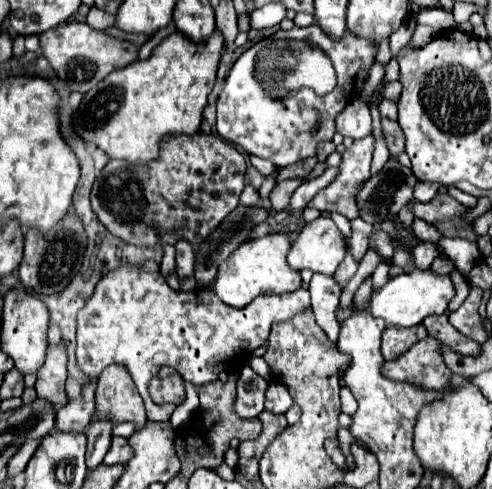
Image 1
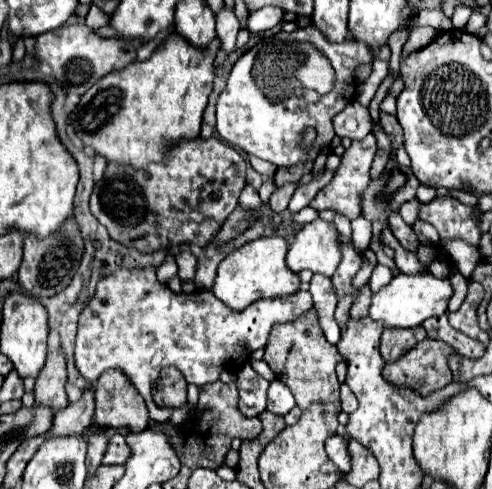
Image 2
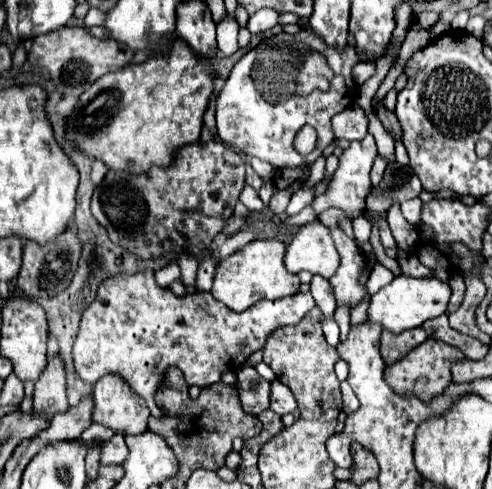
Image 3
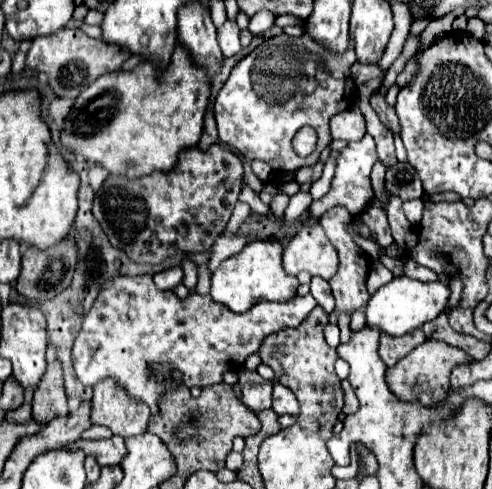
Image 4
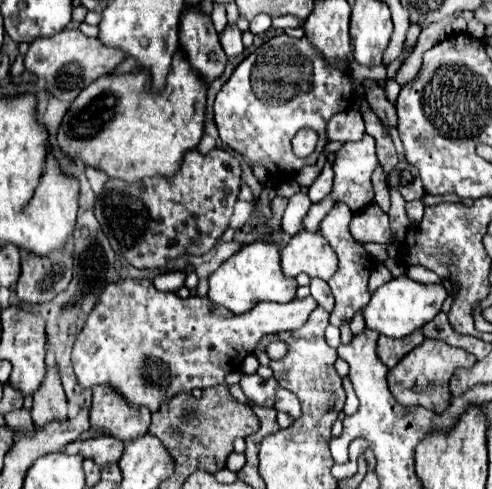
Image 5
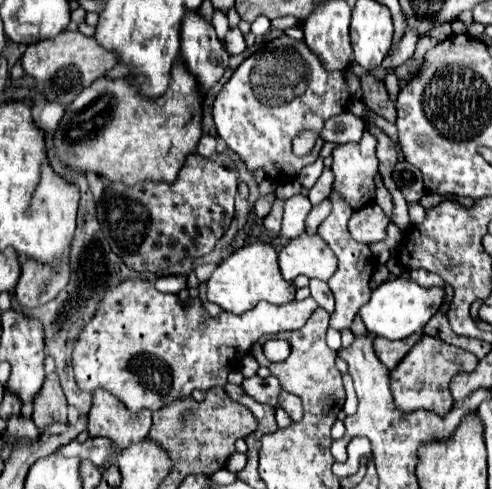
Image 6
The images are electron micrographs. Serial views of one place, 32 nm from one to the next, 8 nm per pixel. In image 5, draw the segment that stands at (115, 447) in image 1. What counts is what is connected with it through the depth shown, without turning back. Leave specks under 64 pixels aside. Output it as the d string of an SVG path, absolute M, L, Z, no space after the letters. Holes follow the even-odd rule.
M100 436L86 442L78 440L70 444L66 450L68 454L84 454L86 458L92 458L98 466L106 466L120 460L124 452L124 444L120 444L118 440L112 440L112 436Z

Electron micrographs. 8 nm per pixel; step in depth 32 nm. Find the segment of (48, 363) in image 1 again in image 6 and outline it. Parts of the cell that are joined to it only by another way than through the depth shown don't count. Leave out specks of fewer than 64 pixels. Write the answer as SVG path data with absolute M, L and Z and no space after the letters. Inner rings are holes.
M52 372L46 376L46 380L44 380L36 400L34 400L32 420L38 428L44 428L44 426L54 424L54 422L64 424L66 410L68 410L68 404L66 404L66 396L64 396L60 380L58 380L58 374Z

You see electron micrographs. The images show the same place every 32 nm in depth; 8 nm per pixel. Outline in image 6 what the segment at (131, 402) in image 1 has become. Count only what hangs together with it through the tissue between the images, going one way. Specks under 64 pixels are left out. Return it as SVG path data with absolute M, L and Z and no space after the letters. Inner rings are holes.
M94 392L92 408L88 414L88 432L92 438L106 436L122 452L126 446L146 438L150 424L152 418L148 410L136 412L136 416L132 416L132 412L128 412L124 404L120 404L120 400L116 400L116 396L110 392Z

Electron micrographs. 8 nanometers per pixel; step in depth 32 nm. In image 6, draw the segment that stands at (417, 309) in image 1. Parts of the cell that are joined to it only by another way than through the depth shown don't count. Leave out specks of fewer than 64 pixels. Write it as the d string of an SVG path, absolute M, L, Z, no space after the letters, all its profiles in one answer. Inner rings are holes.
M400 276L400 278L390 278L382 286L378 286L372 292L370 302L360 308L360 316L368 332L374 332L376 336L384 336L388 340L402 340L422 330L426 322L440 310L442 302L444 302L442 288L422 288L414 280Z

